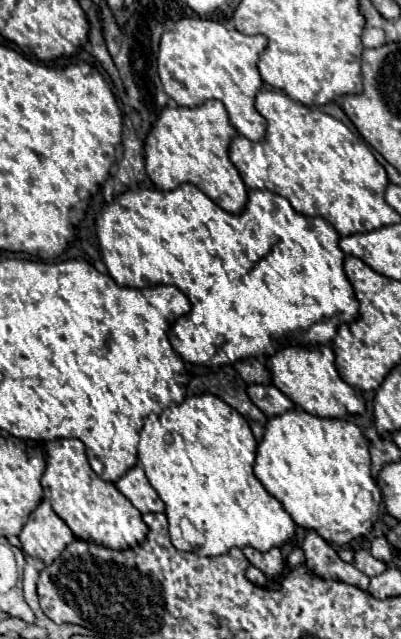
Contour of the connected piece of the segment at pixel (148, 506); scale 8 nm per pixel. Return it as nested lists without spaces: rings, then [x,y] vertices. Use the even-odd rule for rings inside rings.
[[[140,465],[130,467],[118,481],[116,487],[122,495],[126,495],[132,505],[140,511],[140,513],[158,513],[164,511],[164,501],[158,497],[158,493],[152,489],[152,485],[148,483],[144,469]]]

